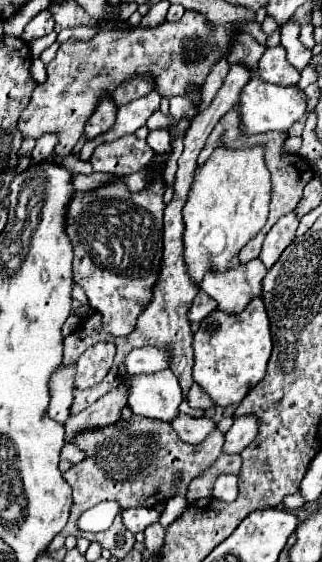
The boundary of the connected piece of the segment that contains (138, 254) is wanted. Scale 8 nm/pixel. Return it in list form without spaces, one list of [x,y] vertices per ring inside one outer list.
[[[121,182],[103,186],[95,192],[77,192],[67,208],[67,234],[73,242],[73,276],[85,290],[89,304],[101,312],[103,330],[111,336],[127,336],[135,328],[135,320],[151,300],[151,288],[159,274],[163,252],[163,192],[165,184],[155,182],[147,190],[131,194]]]

